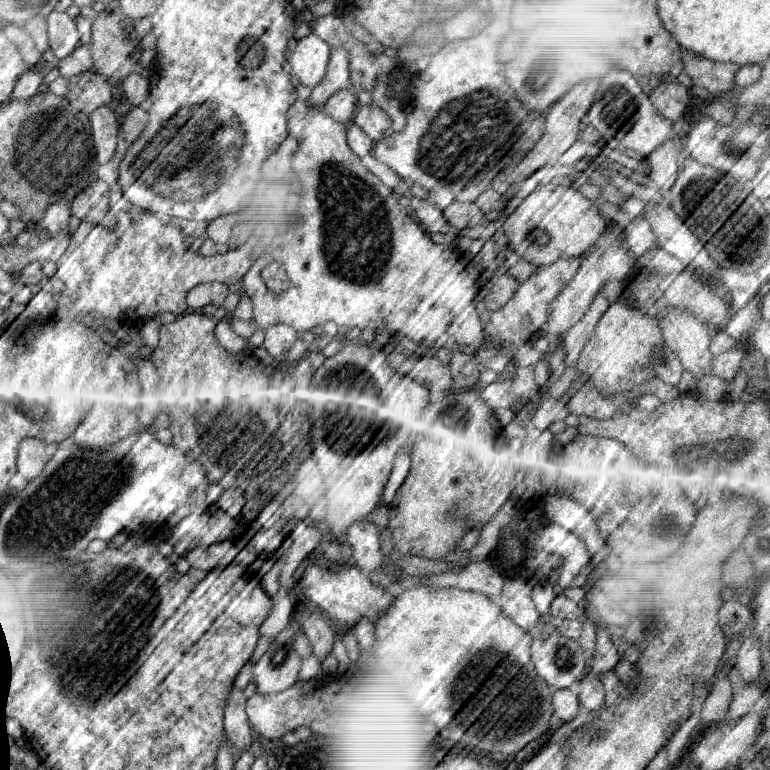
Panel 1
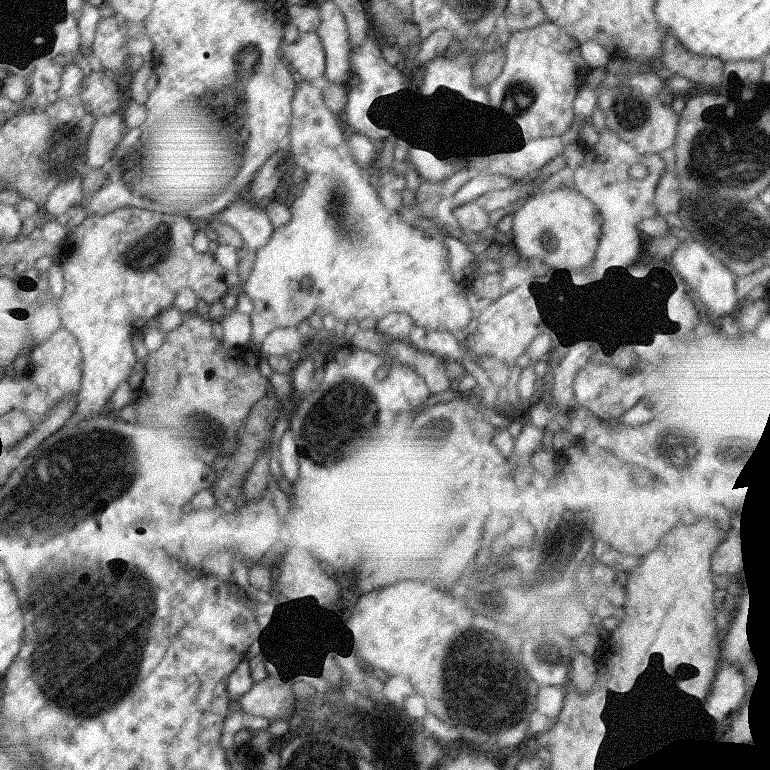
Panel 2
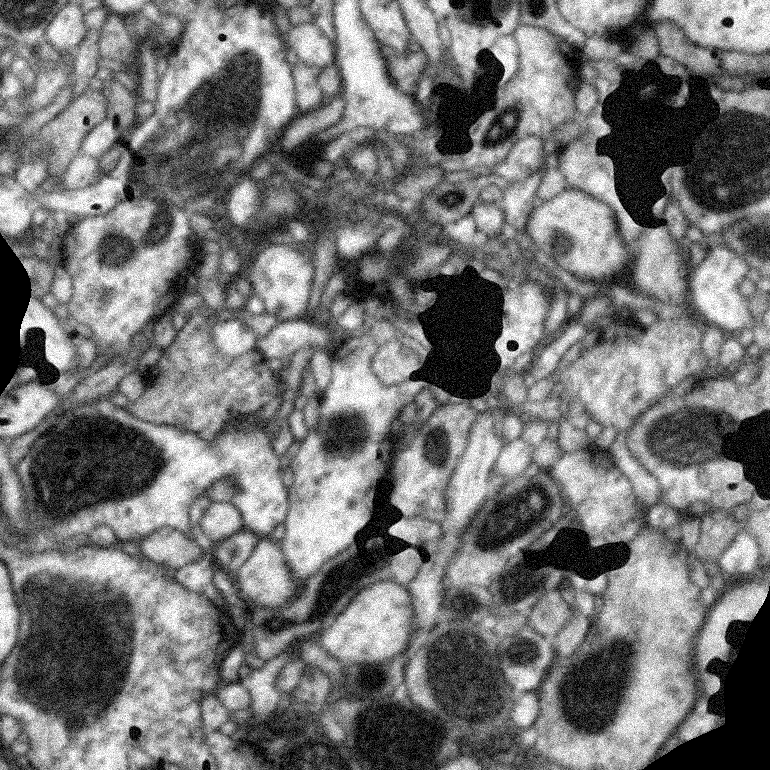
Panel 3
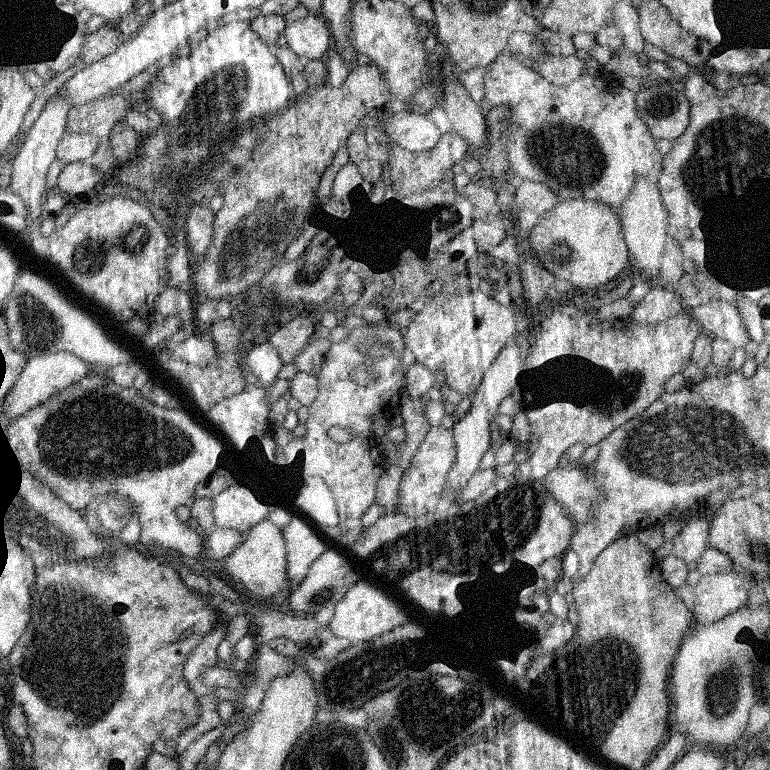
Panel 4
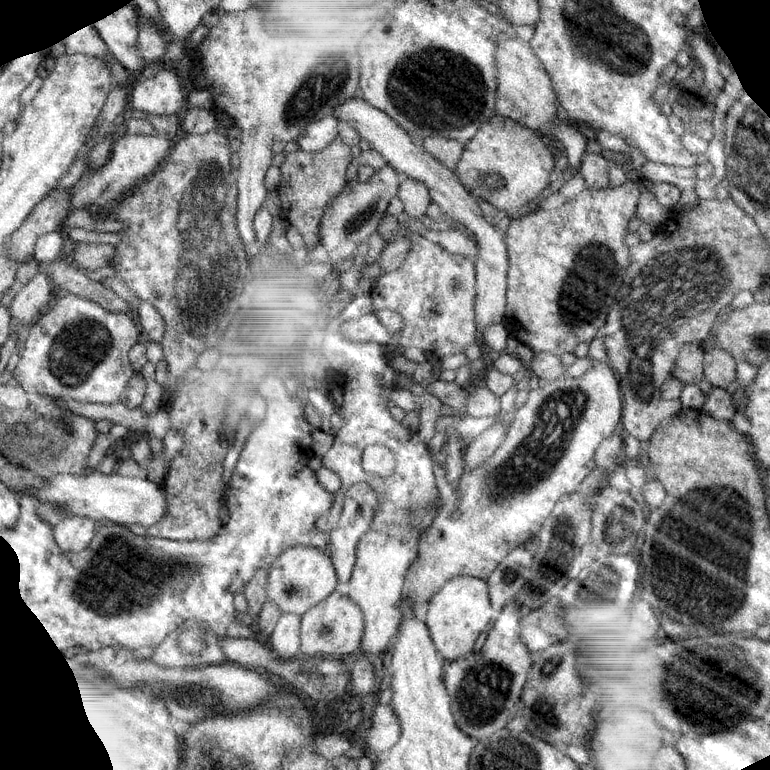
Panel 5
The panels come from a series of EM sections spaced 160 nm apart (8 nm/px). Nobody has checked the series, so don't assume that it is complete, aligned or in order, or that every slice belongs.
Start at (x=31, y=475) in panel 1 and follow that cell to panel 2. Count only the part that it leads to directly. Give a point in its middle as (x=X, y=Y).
(x=12, y=428)

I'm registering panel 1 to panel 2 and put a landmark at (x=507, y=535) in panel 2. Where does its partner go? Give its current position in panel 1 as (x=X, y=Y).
(x=508, y=538)

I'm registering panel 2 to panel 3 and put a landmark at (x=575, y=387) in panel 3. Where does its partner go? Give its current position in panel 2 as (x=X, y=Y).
(x=566, y=388)

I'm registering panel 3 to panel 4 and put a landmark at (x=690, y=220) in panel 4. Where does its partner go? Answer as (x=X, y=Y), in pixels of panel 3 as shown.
(x=693, y=216)

